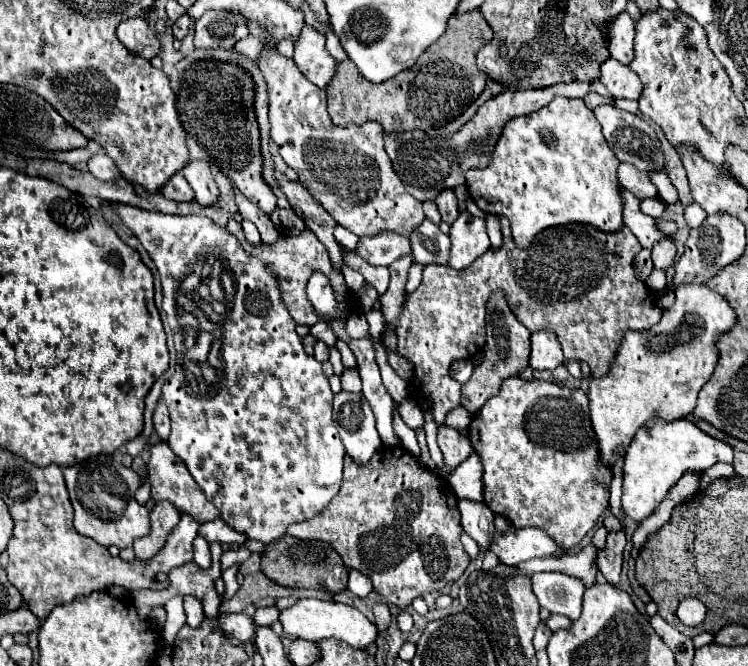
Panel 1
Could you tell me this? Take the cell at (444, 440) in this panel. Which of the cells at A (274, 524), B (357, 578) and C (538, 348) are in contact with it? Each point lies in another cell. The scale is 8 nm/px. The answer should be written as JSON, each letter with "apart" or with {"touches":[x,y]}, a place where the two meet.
{"A":"apart","B":"apart","C":"apart"}

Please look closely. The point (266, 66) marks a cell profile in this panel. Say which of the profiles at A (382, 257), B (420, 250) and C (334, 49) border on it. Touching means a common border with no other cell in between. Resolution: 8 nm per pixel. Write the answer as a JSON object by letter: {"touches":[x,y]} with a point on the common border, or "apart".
{"A":{"touches":[383,231]},"B":{"touches":[416,226]},"C":"apart"}

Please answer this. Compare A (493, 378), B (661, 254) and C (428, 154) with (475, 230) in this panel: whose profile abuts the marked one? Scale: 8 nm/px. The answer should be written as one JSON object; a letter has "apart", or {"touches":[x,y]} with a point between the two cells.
{"A":"apart","B":"apart","C":"apart"}

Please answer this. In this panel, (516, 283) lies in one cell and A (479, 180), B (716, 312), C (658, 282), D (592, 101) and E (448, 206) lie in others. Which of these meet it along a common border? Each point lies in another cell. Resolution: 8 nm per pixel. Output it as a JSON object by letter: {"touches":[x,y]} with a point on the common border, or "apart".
{"A":{"touches":[551,227]},"B":{"touches":[622,340]},"C":{"touches":[649,288]},"D":"apart","E":"apart"}

